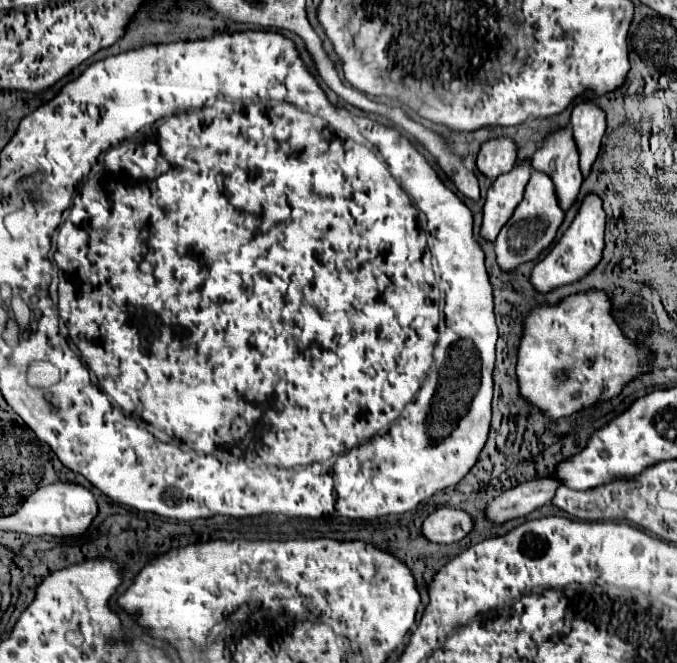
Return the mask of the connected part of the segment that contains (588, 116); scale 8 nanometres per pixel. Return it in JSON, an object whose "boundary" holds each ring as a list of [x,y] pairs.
{"boundary":[[[583,102],[581,106],[575,106],[571,112],[571,126],[573,126],[573,136],[577,140],[579,156],[581,156],[583,176],[589,174],[591,164],[597,158],[601,138],[607,128],[605,118],[607,118],[605,112],[593,102]]]}

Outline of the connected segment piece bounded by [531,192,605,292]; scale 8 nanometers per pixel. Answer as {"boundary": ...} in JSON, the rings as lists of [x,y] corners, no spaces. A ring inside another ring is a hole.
{"boundary":[[[591,192],[585,196],[583,204],[579,206],[579,212],[569,226],[569,230],[561,236],[561,240],[555,244],[555,248],[533,268],[531,282],[539,292],[549,292],[553,288],[559,288],[563,284],[571,284],[579,278],[583,278],[595,264],[601,260],[603,250],[603,230],[605,230],[605,210],[601,198]]]}

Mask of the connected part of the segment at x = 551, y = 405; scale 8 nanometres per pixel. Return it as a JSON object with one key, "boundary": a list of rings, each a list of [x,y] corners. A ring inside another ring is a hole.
{"boundary":[[[585,290],[575,296],[567,296],[557,304],[535,304],[523,322],[523,336],[517,350],[519,394],[529,406],[539,408],[539,412],[543,412],[549,420],[571,416],[583,408],[597,406],[599,402],[609,402],[617,398],[621,390],[639,374],[649,372],[653,372],[653,348],[637,344],[637,340],[631,340],[623,332],[621,324],[611,312],[605,290]]]}

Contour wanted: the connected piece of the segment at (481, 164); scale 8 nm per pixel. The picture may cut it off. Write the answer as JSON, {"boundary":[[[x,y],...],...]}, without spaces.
{"boundary":[[[513,138],[487,140],[477,156],[477,168],[491,180],[509,172],[517,160],[517,146]]]}

